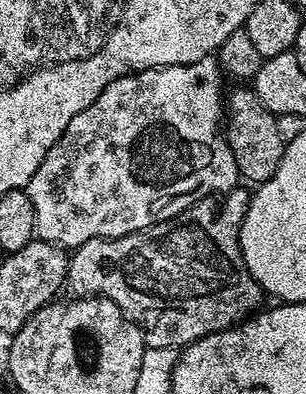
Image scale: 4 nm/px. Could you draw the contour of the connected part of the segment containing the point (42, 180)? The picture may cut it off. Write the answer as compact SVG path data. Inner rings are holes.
M212 55L204 56L199 62L148 68L142 72L133 72L129 76L115 78L115 82L107 85L103 94L99 94L99 98L95 98L95 102L91 102L87 110L79 110L79 114L75 114L75 118L67 122L67 130L63 130L59 142L55 142L55 146L47 150L47 158L43 158L43 162L39 162L39 170L31 174L27 191L31 198L31 206L35 206L36 235L62 250L72 250L78 248L83 242L91 242L91 238L119 238L123 234L149 228L153 224L170 220L178 212L187 210L199 200L212 197L214 194L231 192L238 187L239 173L235 166L235 154L231 154L223 135L221 80L223 81L221 65Z

